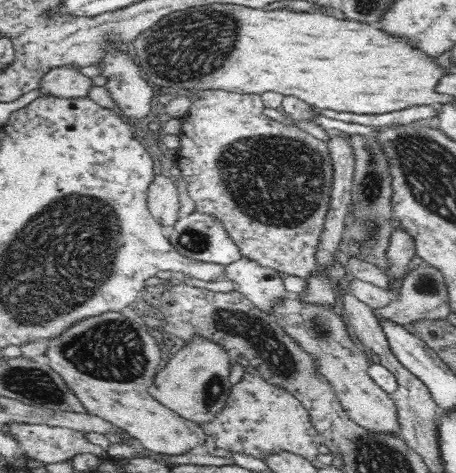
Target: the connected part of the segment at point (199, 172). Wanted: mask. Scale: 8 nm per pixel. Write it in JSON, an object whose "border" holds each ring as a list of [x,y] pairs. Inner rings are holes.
{"border":[[[214,90],[198,92],[198,96],[200,100],[194,102],[194,112],[180,118],[182,132],[178,136],[178,154],[174,156],[174,166],[180,170],[186,190],[194,200],[194,212],[216,220],[242,260],[288,276],[308,276],[308,272],[314,270],[314,250],[326,222],[334,176],[328,142],[312,138],[298,126],[270,120],[264,114],[262,94]]]}

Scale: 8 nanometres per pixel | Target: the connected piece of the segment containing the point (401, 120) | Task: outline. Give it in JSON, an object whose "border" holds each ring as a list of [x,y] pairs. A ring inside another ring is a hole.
{"border":[[[308,106],[310,112],[318,114],[318,116],[326,116],[332,120],[342,120],[348,124],[362,124],[362,126],[372,126],[372,128],[380,128],[380,126],[394,126],[394,124],[410,124],[416,120],[432,120],[436,122],[440,116],[440,108],[434,106],[410,106],[404,110],[396,110],[396,112],[386,112],[386,114],[356,114],[356,112],[336,112],[330,108],[314,108]]]}

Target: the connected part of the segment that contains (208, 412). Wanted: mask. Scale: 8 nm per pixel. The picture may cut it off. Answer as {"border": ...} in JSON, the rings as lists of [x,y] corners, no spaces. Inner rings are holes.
{"border":[[[190,336],[186,344],[156,374],[156,380],[148,390],[158,404],[170,408],[174,414],[180,414],[182,418],[200,424],[224,410],[224,404],[228,402],[228,394],[232,388],[230,366],[230,352],[226,352],[216,340],[210,340],[208,336]]]}

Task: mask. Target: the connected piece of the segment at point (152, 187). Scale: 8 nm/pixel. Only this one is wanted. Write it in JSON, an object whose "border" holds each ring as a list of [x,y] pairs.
{"border":[[[154,174],[148,184],[148,206],[152,210],[152,216],[158,220],[158,224],[164,226],[164,230],[170,230],[178,220],[180,200],[176,188],[176,182],[162,174]]]}

